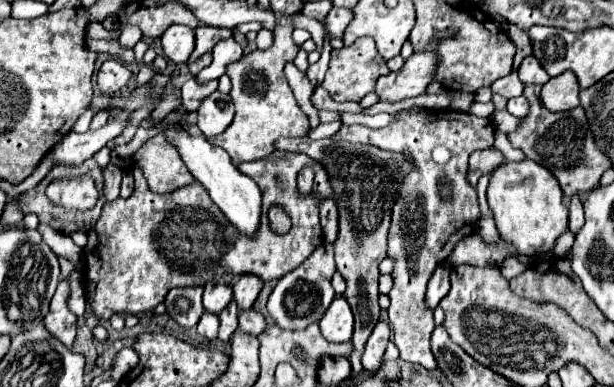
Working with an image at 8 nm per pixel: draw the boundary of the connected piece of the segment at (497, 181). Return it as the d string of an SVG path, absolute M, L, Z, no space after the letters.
M531 159L521 163L503 163L491 173L487 201L493 209L493 217L501 239L523 255L549 253L555 241L569 229L569 209L563 203L563 191L557 179Z

